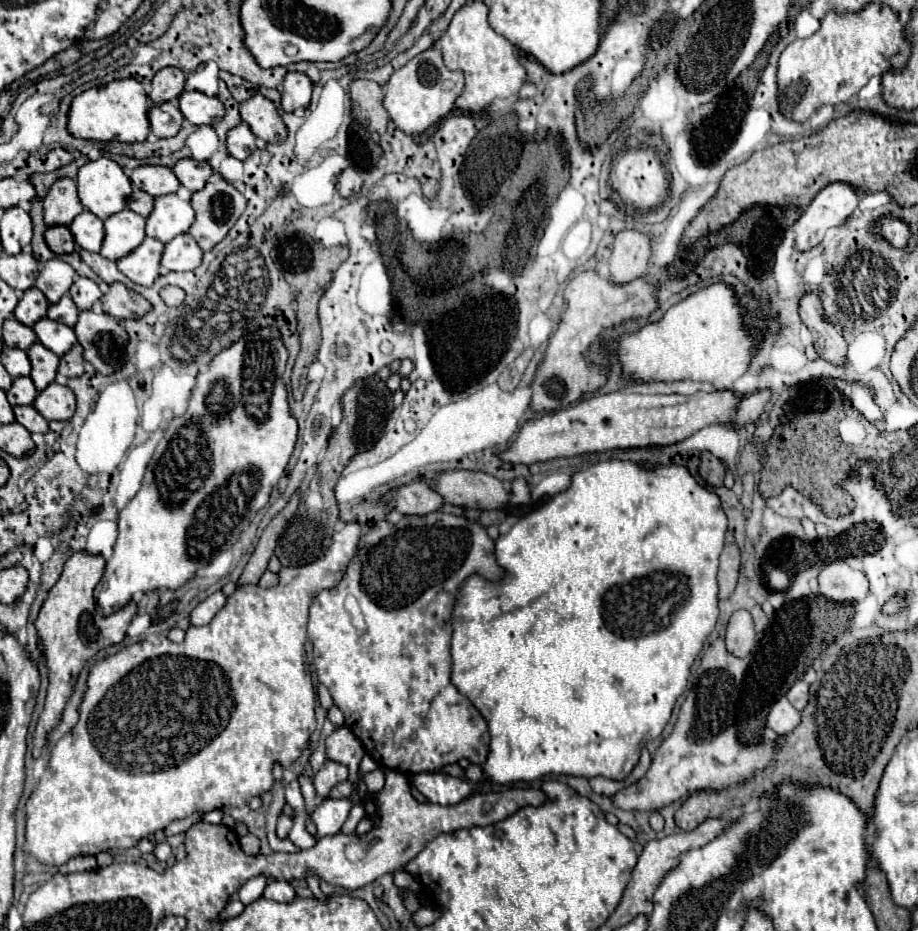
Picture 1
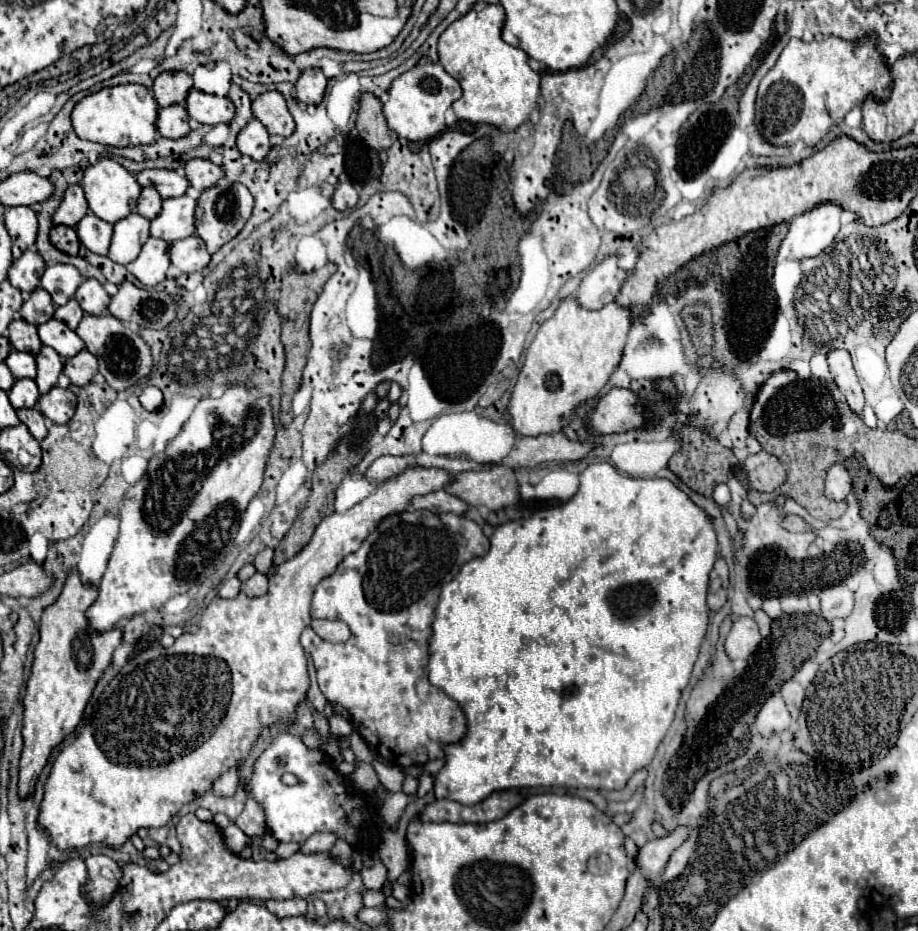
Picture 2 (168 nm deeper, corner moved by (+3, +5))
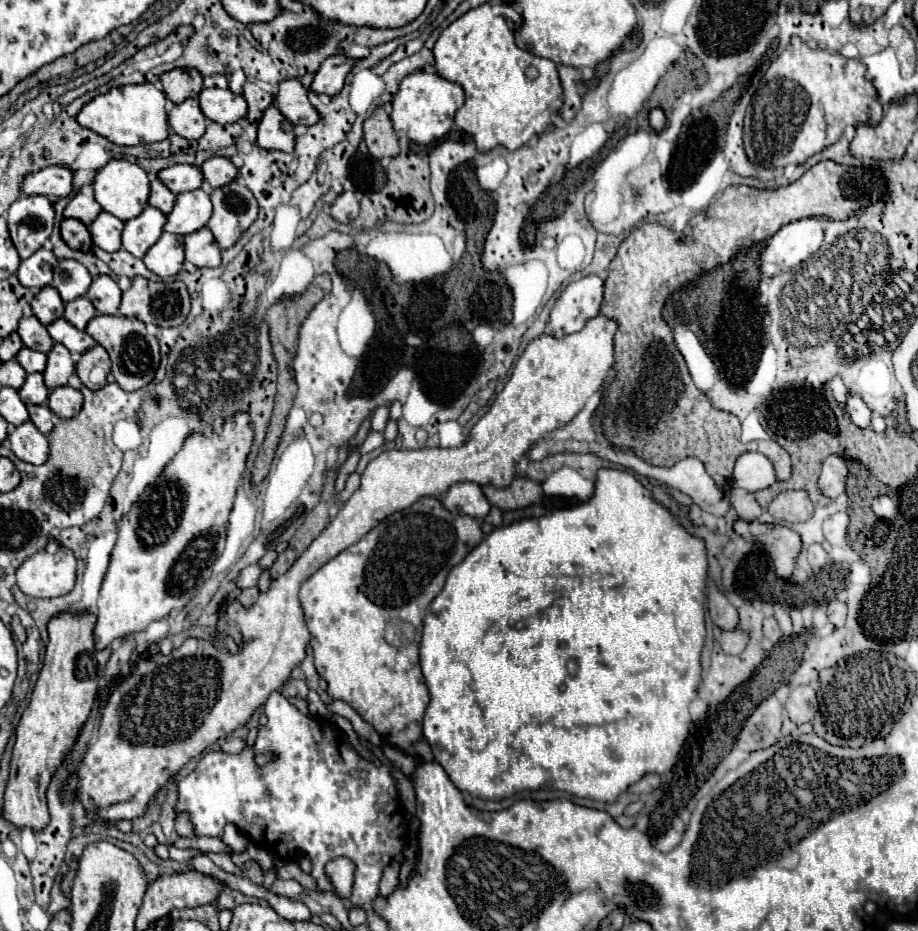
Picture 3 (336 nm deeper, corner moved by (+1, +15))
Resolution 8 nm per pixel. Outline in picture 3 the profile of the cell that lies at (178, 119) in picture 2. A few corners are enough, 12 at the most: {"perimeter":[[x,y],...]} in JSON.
{"perimeter":[[197,100],[175,104],[169,126],[183,138],[205,134]]}

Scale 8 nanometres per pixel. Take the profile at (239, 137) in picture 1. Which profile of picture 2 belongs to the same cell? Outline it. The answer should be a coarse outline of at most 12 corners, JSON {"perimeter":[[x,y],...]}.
{"perimeter":[[253,118],[237,136],[241,154],[263,160],[273,144]]}

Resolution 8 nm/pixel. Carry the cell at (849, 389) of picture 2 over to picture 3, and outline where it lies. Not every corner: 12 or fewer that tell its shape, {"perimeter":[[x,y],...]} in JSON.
{"perimeter":[[849,392],[847,412],[859,428],[869,428],[871,410]]}

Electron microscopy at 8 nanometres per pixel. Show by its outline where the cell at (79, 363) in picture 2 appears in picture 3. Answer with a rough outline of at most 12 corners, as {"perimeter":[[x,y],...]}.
{"perimeter":[[99,344],[83,352],[77,376],[91,390],[105,384],[109,354]]}

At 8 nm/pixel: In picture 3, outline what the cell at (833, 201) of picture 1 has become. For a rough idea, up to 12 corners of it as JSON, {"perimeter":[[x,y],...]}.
{"perimeter":[[825,216],[789,222],[769,238],[759,266],[775,276],[809,260]]}

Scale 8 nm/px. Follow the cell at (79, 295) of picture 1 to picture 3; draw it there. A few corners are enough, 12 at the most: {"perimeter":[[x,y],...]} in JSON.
{"perimeter":[[97,276],[87,290],[99,314],[115,314],[121,290],[109,276]]}

